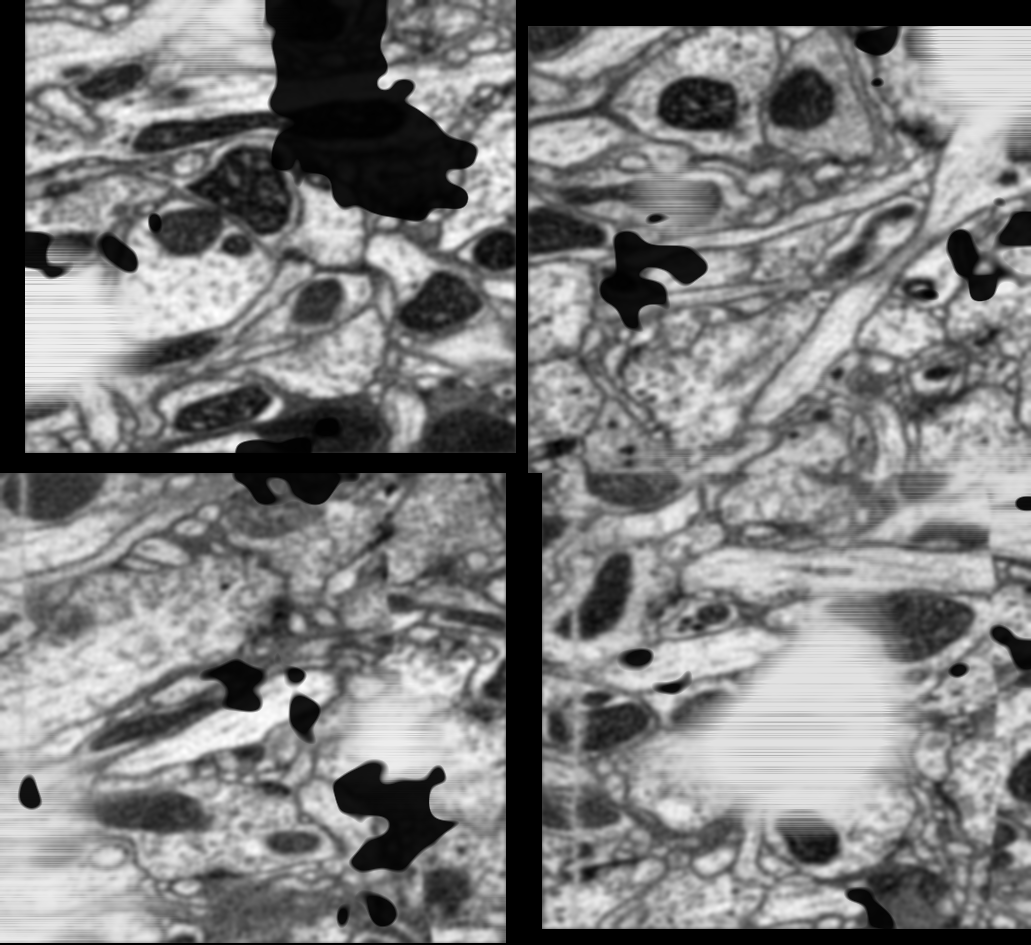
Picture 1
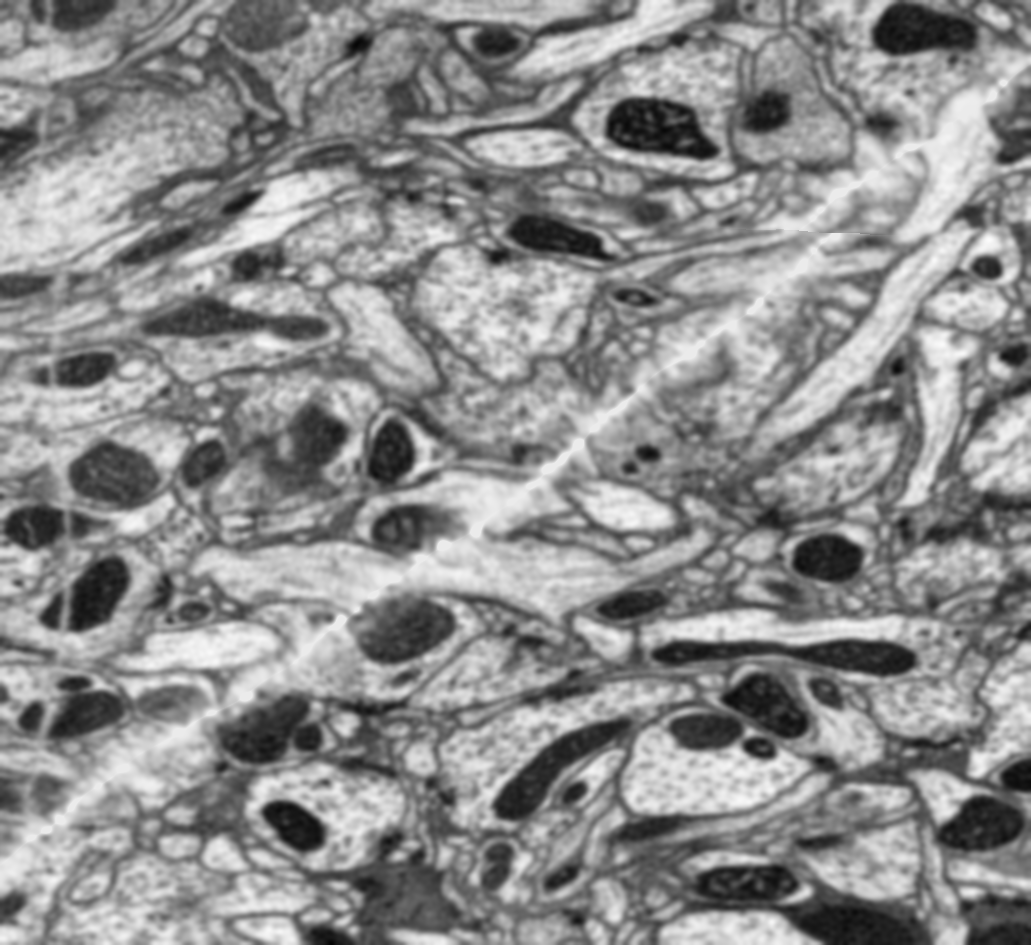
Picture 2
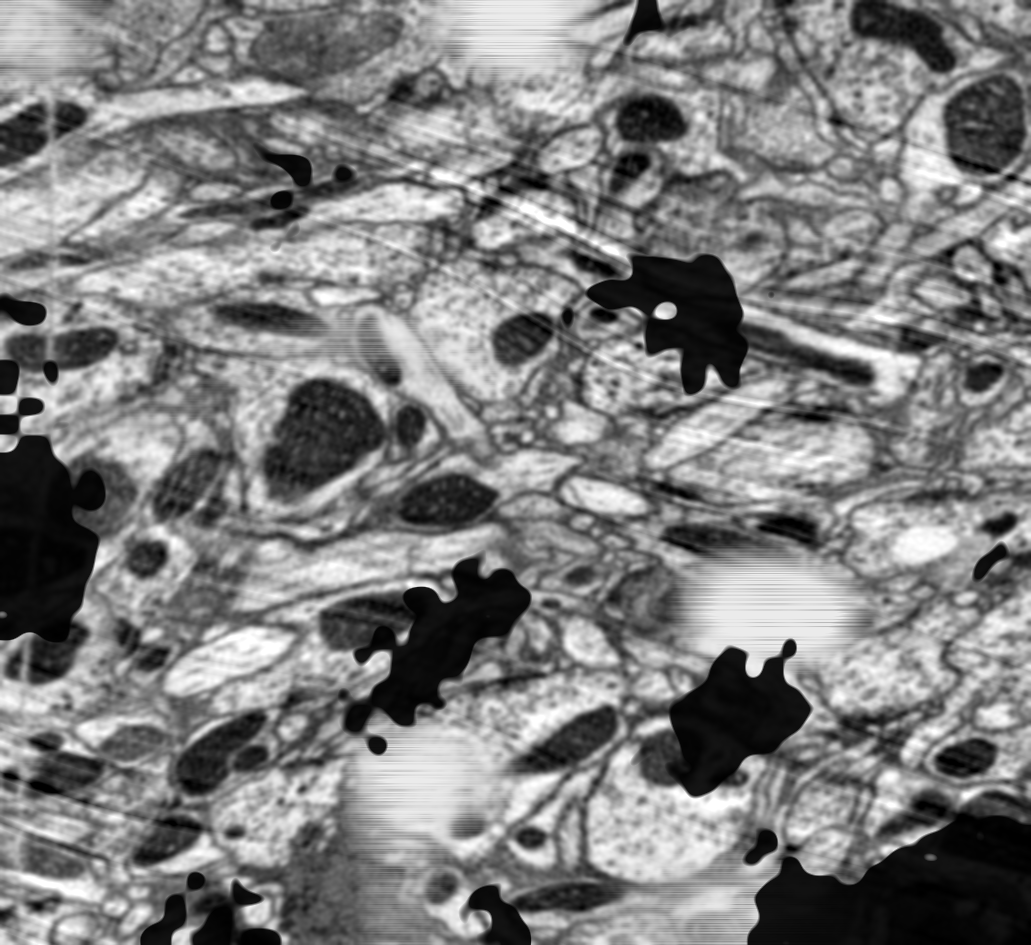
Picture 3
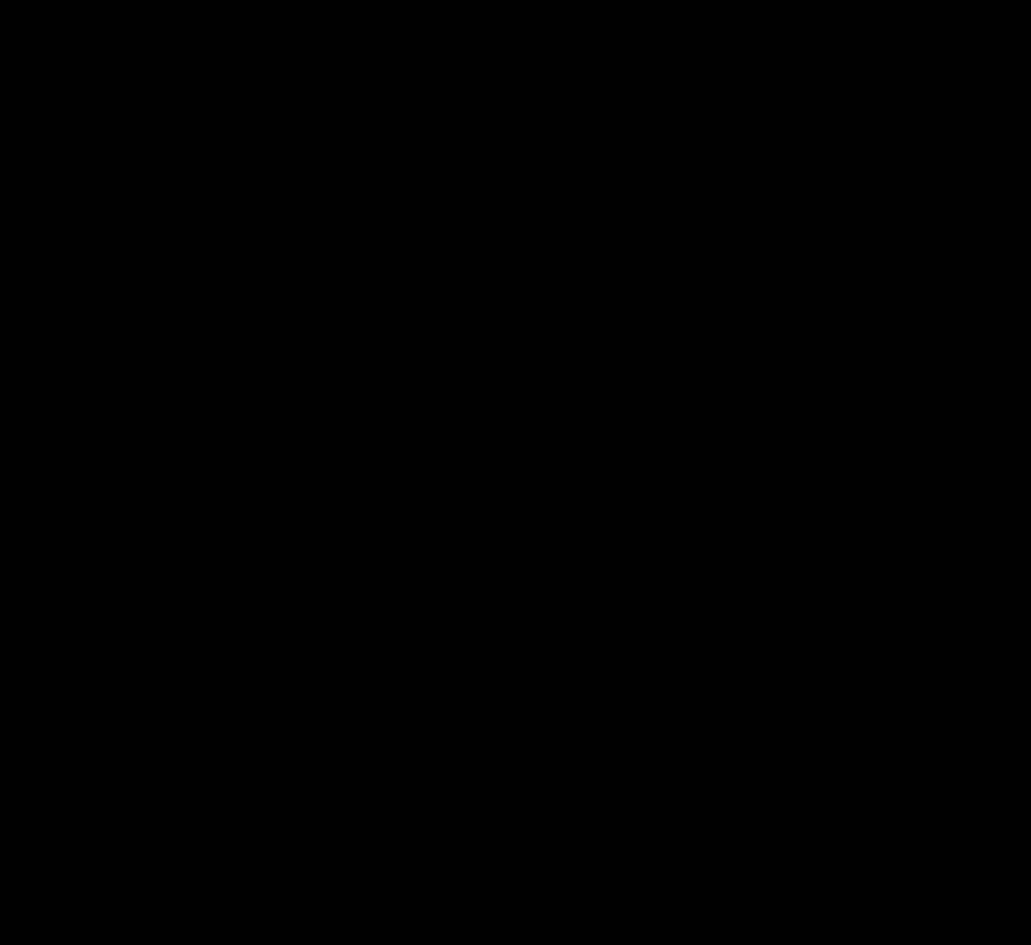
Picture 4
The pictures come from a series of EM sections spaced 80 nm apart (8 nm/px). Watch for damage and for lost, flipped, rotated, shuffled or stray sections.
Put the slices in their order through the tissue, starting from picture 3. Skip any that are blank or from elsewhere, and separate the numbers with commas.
3, 2, 1

